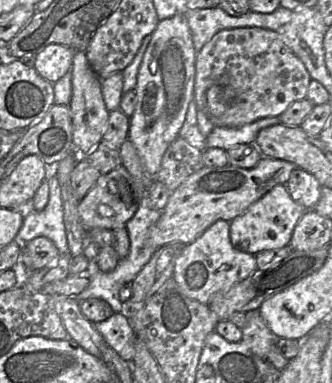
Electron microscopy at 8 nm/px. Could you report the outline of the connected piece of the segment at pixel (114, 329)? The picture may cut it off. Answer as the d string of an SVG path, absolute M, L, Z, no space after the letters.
M126 311L114 313L107 320L94 325L108 346L113 348L122 359L132 361L137 336L126 316Z

